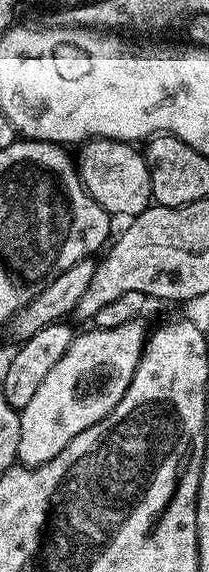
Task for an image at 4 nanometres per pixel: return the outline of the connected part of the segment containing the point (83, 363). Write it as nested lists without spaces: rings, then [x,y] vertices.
[[[136,319],[129,323],[121,323],[121,327],[109,327],[108,329],[91,327],[88,328],[88,333],[83,333],[80,337],[78,334],[72,340],[65,355],[61,355],[61,359],[57,359],[53,371],[49,371],[49,375],[45,375],[45,383],[41,383],[41,387],[37,387],[33,399],[29,399],[29,403],[19,414],[21,443],[19,444],[18,464],[20,466],[35,469],[38,465],[49,463],[54,457],[61,455],[61,451],[65,451],[65,447],[69,447],[69,443],[73,443],[73,439],[77,439],[77,435],[81,435],[81,431],[93,427],[115,410],[139,366],[139,358],[145,344],[143,323],[142,320]]]

